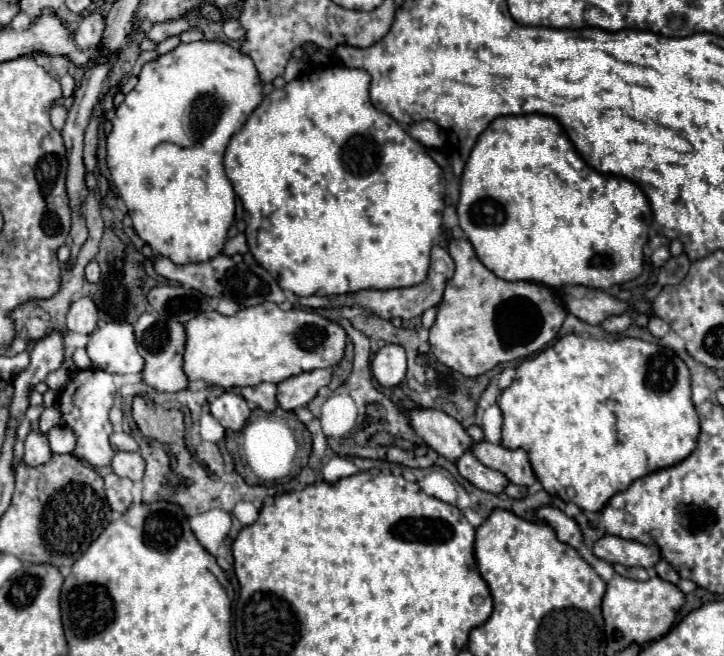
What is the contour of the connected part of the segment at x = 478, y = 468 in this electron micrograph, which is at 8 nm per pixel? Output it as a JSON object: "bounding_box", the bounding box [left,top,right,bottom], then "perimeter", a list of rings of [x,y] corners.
{"bounding_box":[456,451,508,493],"perimeter":[[[466,451],[456,461],[456,467],[466,481],[470,481],[478,489],[484,489],[484,491],[490,491],[490,493],[504,491],[504,487],[508,483],[508,479],[500,471],[494,471],[494,469],[482,465],[470,451]]]}

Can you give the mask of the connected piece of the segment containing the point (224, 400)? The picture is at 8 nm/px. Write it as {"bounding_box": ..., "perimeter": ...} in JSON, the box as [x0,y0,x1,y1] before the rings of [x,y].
{"bounding_box":[210,391,250,431],"perimeter":[[[224,391],[216,401],[210,403],[210,413],[222,423],[224,429],[240,431],[250,417],[250,407],[244,397],[232,391]]]}

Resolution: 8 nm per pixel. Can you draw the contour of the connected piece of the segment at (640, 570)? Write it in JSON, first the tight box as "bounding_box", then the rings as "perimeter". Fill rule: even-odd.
{"bounding_box":[612,565,650,581],"perimeter":[[[612,565],[616,573],[620,573],[622,577],[628,577],[628,579],[638,579],[638,581],[646,581],[650,575],[644,567],[624,567],[624,565]]]}

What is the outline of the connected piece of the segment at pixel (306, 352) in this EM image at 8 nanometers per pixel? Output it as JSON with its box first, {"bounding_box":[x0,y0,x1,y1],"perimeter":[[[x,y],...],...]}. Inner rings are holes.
{"bounding_box":[184,303,346,387],"perimeter":[[[260,303],[226,317],[218,311],[204,311],[186,325],[184,373],[190,381],[204,381],[208,387],[252,387],[256,383],[280,383],[304,371],[334,367],[346,345],[340,325],[314,311],[282,311],[276,303]]]}

